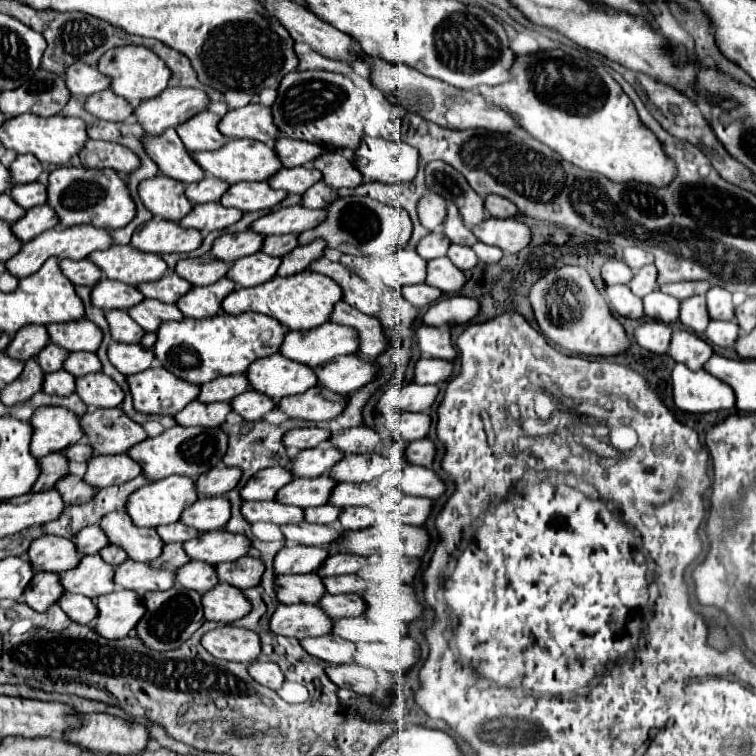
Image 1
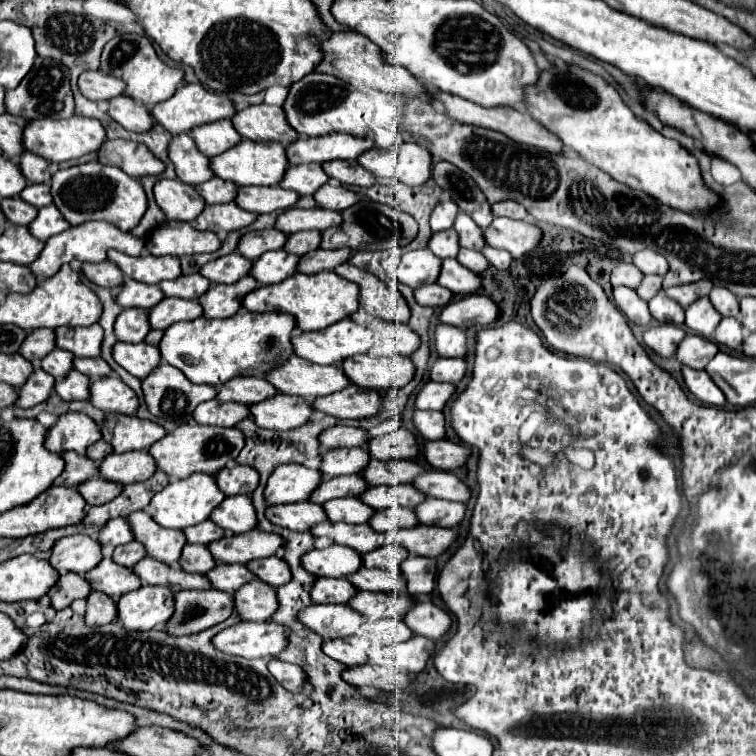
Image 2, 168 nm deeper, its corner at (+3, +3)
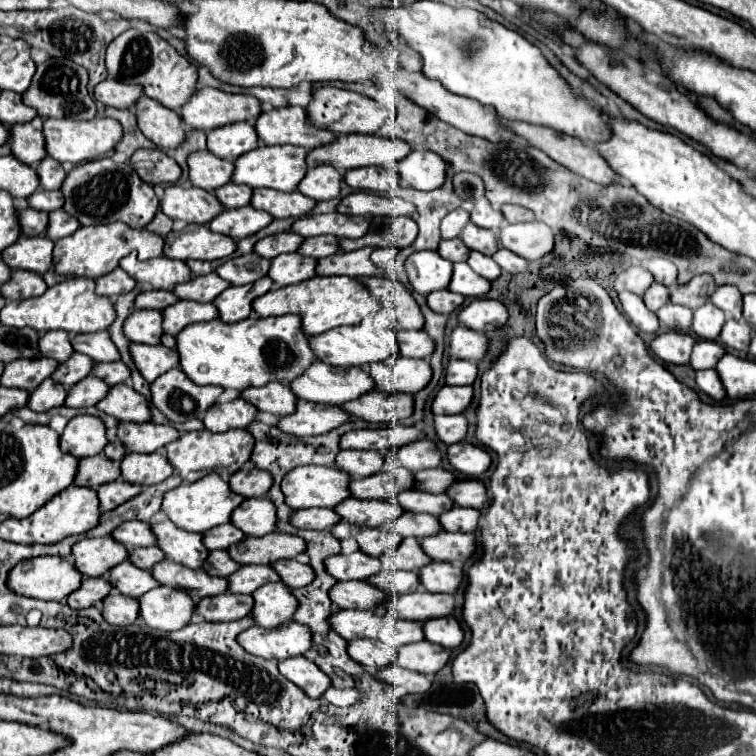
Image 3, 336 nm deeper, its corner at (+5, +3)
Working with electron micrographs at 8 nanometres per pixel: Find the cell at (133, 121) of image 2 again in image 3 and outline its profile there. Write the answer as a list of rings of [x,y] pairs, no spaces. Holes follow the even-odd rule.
[[[145,96],[135,102],[133,110],[139,130],[159,148],[175,148],[183,142],[185,130],[181,128],[181,118],[177,118],[177,112]]]

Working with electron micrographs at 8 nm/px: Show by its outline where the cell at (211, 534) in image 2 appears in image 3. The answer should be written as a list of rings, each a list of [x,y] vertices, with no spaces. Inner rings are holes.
[[[221,524],[221,526],[215,526],[213,530],[207,530],[203,534],[203,544],[209,548],[209,550],[225,550],[229,548],[231,544],[237,544],[241,540],[241,530],[237,530],[233,524]]]

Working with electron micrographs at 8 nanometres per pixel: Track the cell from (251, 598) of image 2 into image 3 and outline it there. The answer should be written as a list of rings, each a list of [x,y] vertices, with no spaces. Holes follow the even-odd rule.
[[[269,582],[257,588],[251,596],[255,600],[251,616],[255,624],[263,628],[275,628],[291,620],[297,608],[297,600],[283,582]]]

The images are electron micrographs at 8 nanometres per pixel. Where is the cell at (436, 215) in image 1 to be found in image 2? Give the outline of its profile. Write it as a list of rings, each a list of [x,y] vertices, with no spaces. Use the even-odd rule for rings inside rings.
[[[439,202],[431,214],[431,230],[441,232],[447,228],[453,228],[457,212],[459,208],[455,206],[455,202]]]

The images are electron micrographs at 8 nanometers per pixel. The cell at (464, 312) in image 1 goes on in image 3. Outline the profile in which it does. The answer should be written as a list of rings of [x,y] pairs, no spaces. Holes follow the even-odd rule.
[[[489,298],[469,300],[459,310],[459,324],[477,332],[489,332],[501,328],[507,322],[507,318],[509,318],[507,308],[499,300]]]

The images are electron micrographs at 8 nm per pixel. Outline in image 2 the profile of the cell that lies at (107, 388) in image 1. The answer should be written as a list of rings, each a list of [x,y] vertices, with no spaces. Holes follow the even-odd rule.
[[[115,374],[107,378],[99,378],[91,382],[91,398],[95,408],[103,412],[117,412],[117,414],[135,414],[139,408],[137,394]]]

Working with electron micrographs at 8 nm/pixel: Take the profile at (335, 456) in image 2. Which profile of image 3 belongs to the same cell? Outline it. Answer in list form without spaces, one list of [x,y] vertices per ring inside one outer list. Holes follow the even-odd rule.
[[[341,450],[335,460],[335,468],[343,470],[351,478],[367,478],[369,474],[377,474],[383,466],[385,458],[371,450]]]

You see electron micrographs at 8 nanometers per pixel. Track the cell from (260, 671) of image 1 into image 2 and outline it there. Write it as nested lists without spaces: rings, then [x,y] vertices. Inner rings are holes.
[[[273,658],[269,662],[269,672],[279,682],[283,682],[283,686],[291,692],[301,692],[303,686],[307,684],[307,672],[301,666],[295,666],[295,664],[289,664],[289,662],[283,662],[283,660]]]

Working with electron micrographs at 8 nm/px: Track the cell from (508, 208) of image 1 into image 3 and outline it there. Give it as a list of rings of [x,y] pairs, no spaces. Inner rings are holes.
[[[505,204],[505,206],[501,206],[501,212],[503,212],[505,220],[511,222],[511,224],[519,224],[519,222],[531,222],[531,220],[535,220],[533,212],[527,210],[527,208],[523,208],[523,206],[511,206],[511,204]]]

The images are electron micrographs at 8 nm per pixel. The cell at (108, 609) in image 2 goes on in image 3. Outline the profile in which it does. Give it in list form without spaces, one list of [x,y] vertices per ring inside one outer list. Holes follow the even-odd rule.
[[[111,590],[105,600],[103,600],[103,608],[101,614],[105,618],[105,622],[115,624],[115,626],[129,626],[137,620],[137,600],[119,594],[117,590]]]

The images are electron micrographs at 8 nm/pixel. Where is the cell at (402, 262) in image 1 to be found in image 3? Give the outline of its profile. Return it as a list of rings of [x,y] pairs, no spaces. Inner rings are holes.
[[[421,250],[405,260],[405,272],[415,292],[429,294],[449,286],[453,264],[441,258],[435,250]]]

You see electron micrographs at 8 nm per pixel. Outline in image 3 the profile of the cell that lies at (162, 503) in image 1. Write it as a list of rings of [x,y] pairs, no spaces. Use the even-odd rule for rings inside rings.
[[[211,472],[207,476],[203,476],[201,480],[193,482],[193,484],[181,484],[175,490],[169,490],[163,496],[163,504],[161,510],[167,514],[167,518],[181,530],[189,530],[189,532],[205,532],[213,526],[225,524],[229,522],[231,510],[237,508],[241,502],[241,496],[233,494],[229,490],[229,484],[225,480],[221,480],[219,474]]]

